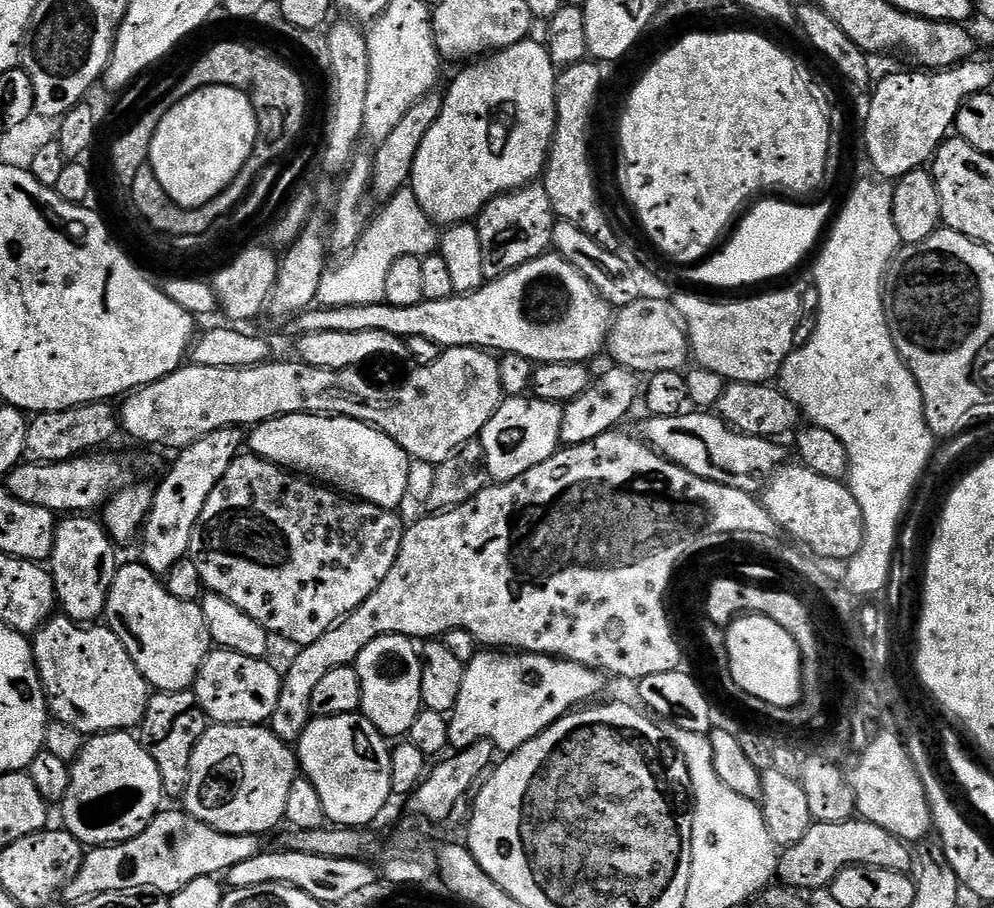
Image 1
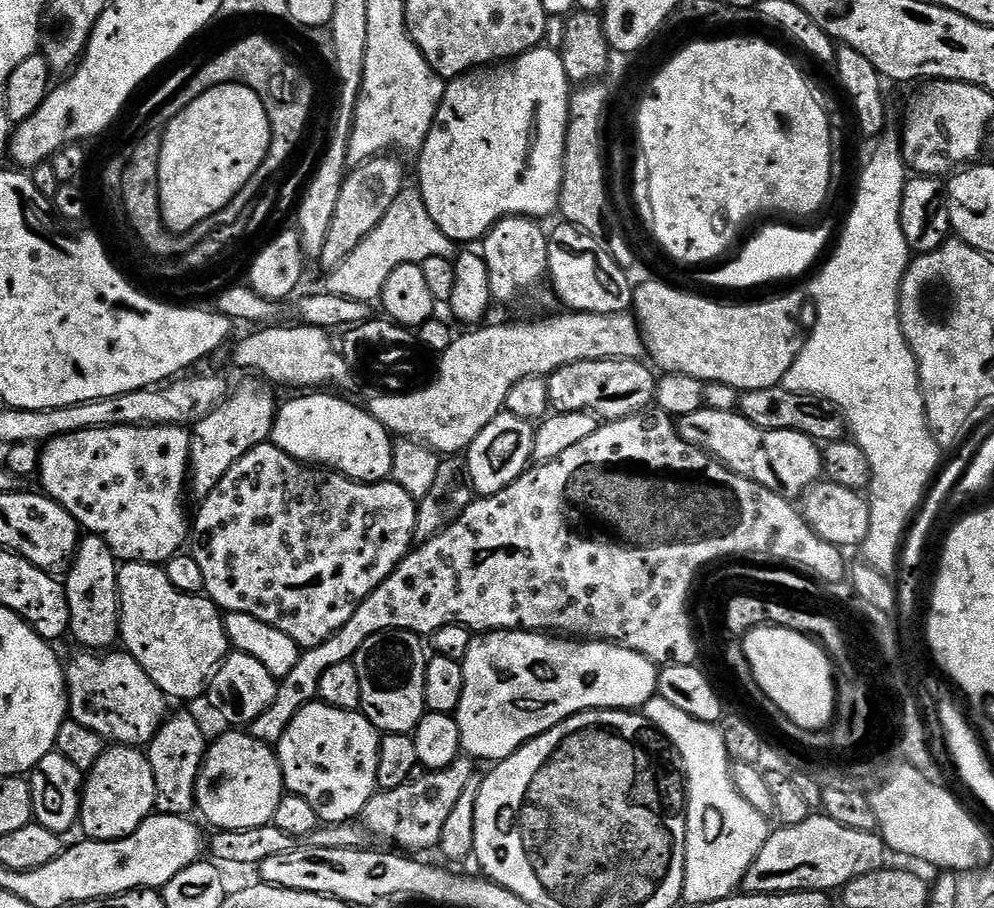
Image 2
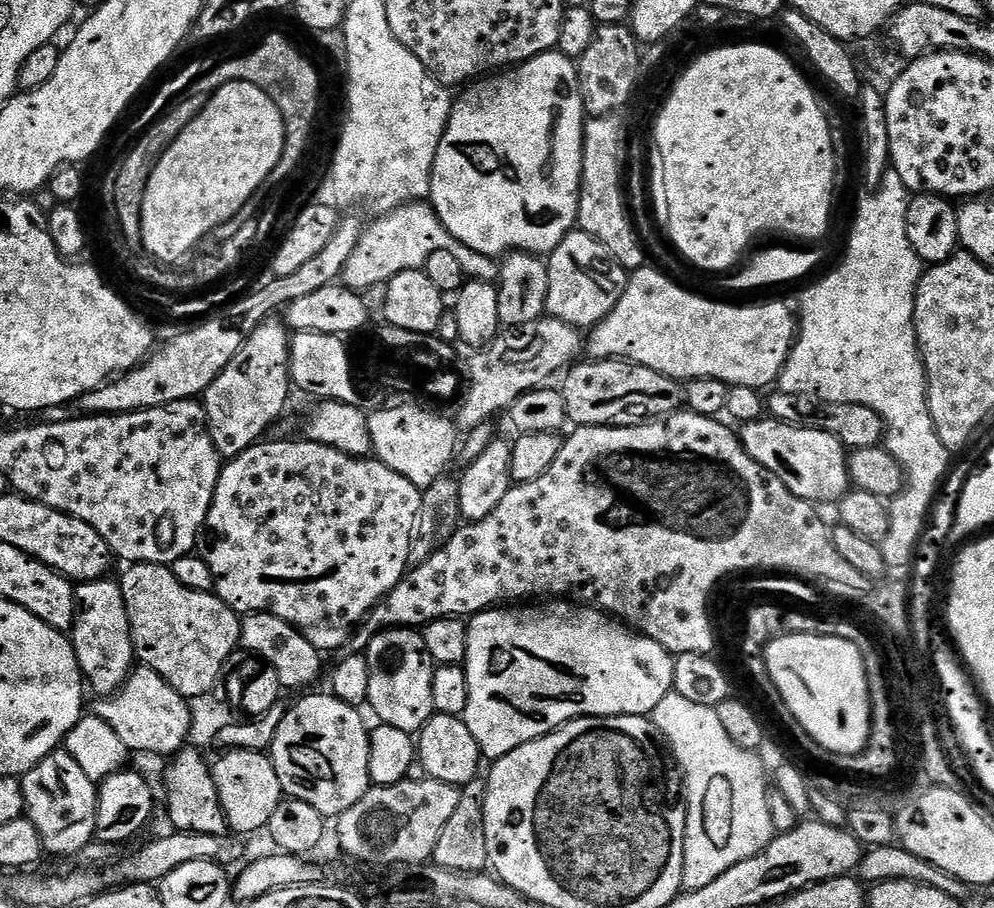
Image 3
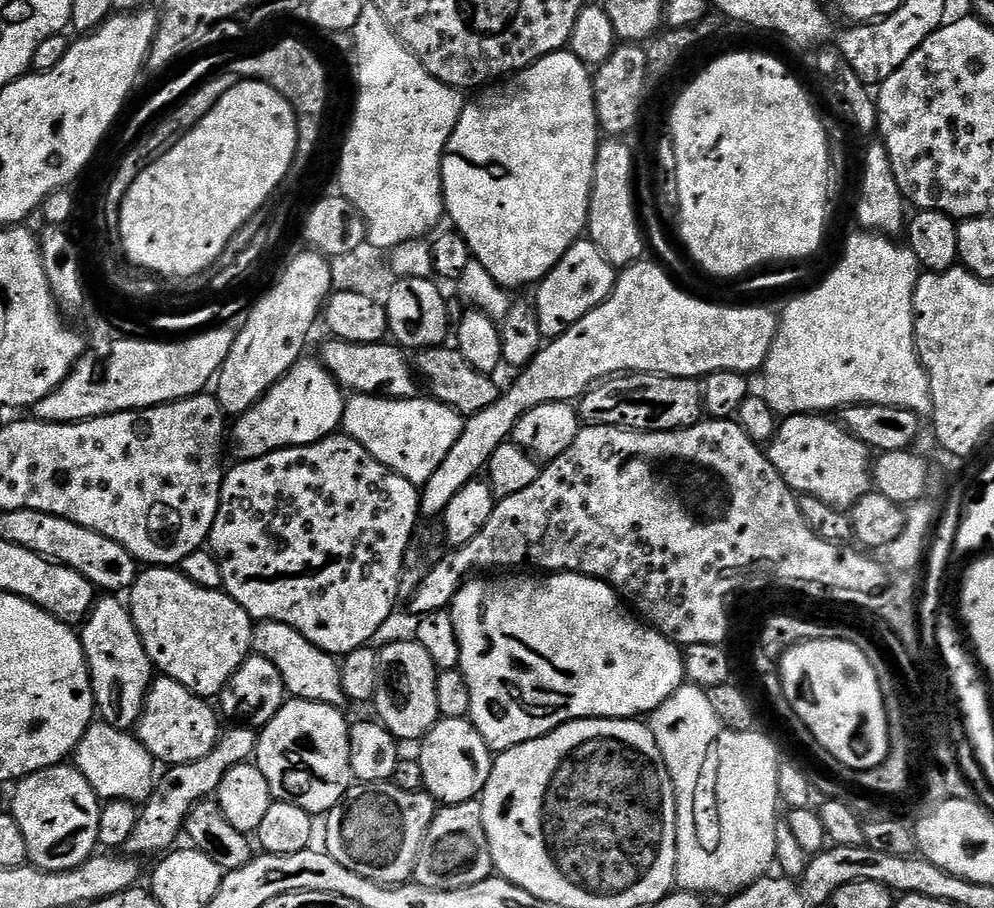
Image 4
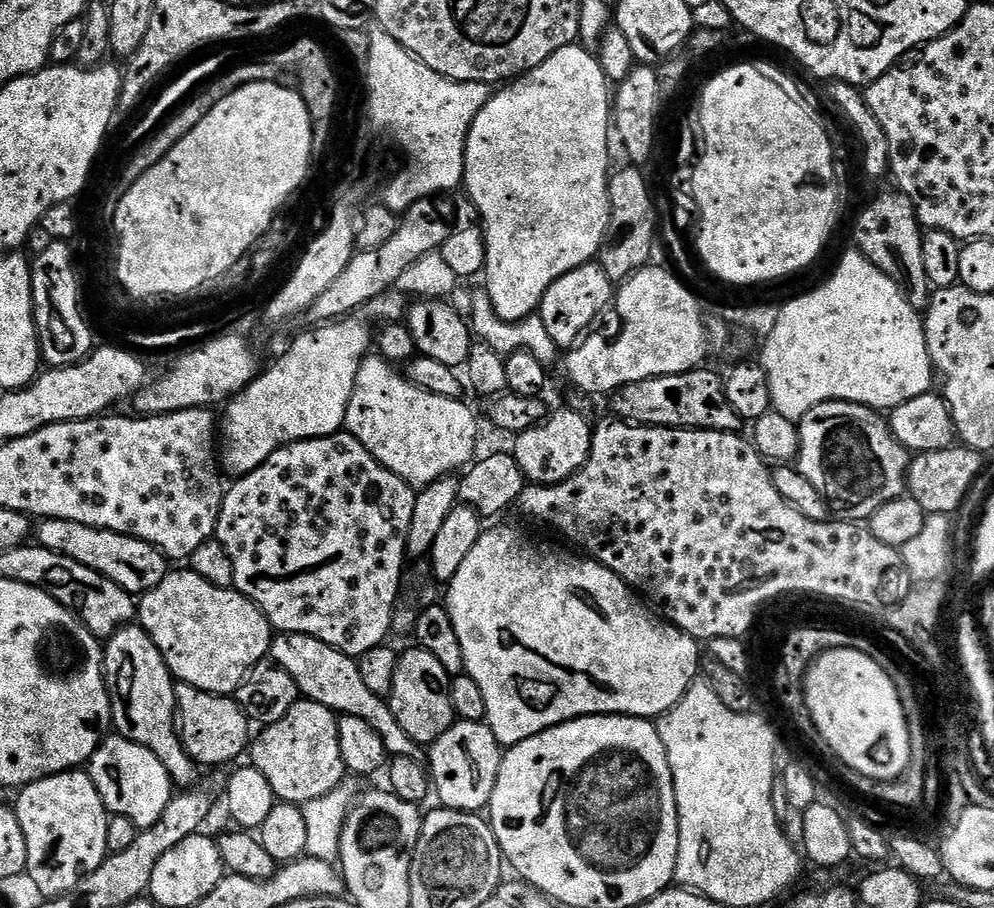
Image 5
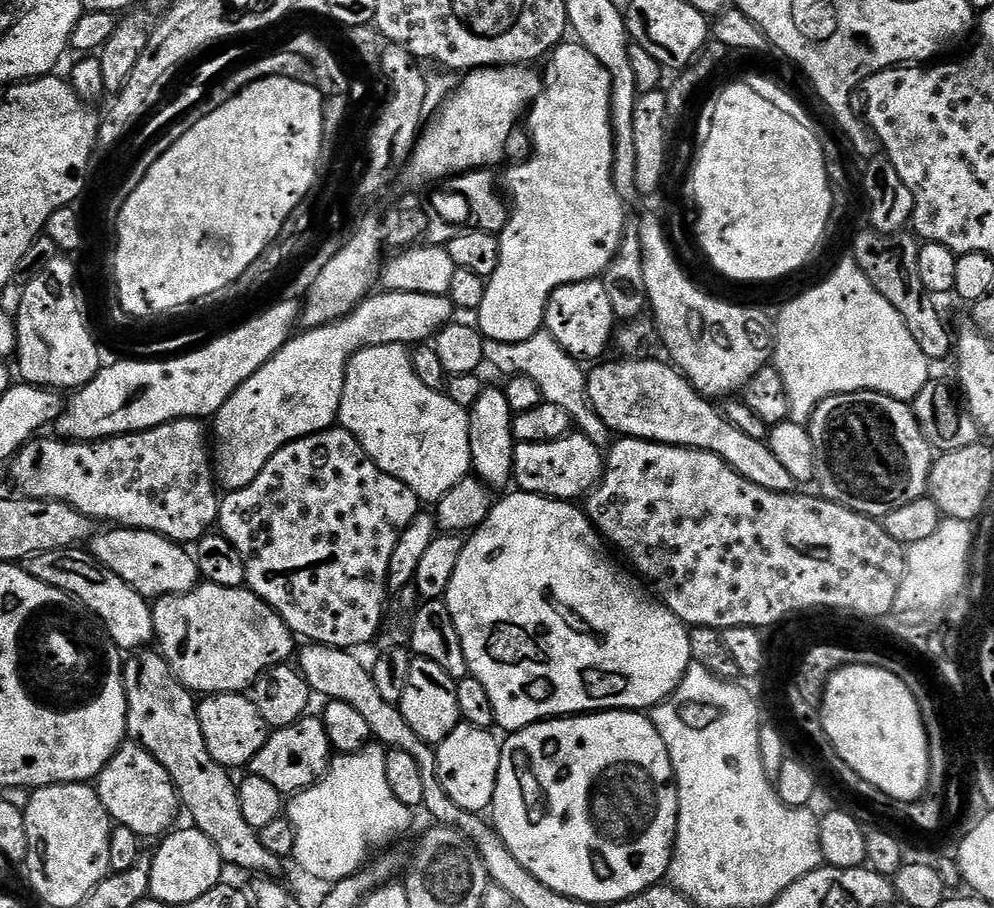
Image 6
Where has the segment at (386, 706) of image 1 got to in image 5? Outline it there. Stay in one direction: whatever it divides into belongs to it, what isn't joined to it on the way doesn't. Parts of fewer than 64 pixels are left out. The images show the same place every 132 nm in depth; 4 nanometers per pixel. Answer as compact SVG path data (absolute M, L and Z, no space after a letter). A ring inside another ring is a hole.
M412 646L409 652L399 653L400 661L394 670L394 686L390 703L394 718L398 718L398 726L414 738L421 746L431 746L435 740L442 738L446 730L450 730L456 720L456 711L450 702L450 686L452 681L442 662L434 658L425 648Z

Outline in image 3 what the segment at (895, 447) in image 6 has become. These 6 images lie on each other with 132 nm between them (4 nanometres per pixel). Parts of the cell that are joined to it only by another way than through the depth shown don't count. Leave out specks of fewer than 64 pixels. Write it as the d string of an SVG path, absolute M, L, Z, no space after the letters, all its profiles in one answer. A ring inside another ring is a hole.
M761 418L743 425L738 435L746 454L750 454L758 466L774 474L774 478L778 478L778 482L782 482L782 486L799 500L808 500L814 506L835 505L850 491L849 453L834 434L822 434L822 430L806 430L771 418Z

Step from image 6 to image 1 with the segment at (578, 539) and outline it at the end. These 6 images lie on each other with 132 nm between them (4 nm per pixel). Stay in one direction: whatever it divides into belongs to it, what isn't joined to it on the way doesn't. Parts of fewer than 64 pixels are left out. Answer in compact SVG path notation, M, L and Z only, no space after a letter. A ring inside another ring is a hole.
M480 650L467 664L462 678L462 690L458 702L452 708L448 721L448 743L453 749L468 748L479 740L489 740L501 753L515 752L530 742L577 706L595 701L604 688L605 677L595 668L587 668L569 660L558 660L555 656L540 656L536 652L505 654L500 650Z

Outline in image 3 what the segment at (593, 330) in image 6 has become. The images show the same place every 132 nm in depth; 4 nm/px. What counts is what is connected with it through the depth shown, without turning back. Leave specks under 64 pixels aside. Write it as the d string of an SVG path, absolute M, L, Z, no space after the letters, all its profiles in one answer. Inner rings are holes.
M579 230L568 232L547 257L546 263L550 278L550 290L546 294L547 315L553 320L566 322L571 328L591 330L601 324L612 313L614 306L618 306L618 298L622 298L624 287L628 285L629 273L608 253L606 246Z

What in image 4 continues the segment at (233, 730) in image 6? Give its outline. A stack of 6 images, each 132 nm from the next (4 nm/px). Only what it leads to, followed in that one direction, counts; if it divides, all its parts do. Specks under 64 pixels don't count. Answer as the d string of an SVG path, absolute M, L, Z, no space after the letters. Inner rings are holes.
M163 674L157 675L148 689L144 713L138 721L138 739L161 765L198 762L198 758L206 758L206 754L214 750L222 735L221 713L208 704L211 703L205 697L182 686L182 682Z

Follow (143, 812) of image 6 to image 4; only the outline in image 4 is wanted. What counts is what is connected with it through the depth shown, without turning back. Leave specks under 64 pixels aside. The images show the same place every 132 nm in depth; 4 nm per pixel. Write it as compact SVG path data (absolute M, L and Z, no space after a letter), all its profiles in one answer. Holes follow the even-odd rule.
M92 723L76 748L74 764L88 779L101 801L128 800L131 804L140 806L152 797L156 788L158 762L150 750L142 746L140 739L128 732L131 731L115 724Z

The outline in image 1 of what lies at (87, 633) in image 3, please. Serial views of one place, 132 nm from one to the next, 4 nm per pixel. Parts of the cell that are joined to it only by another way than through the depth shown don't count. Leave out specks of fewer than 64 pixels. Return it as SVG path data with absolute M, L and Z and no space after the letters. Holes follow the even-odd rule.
M72 514L56 526L56 545L50 557L52 581L56 583L56 599L63 615L85 626L104 615L106 598L118 567L117 545L99 519L84 514Z

